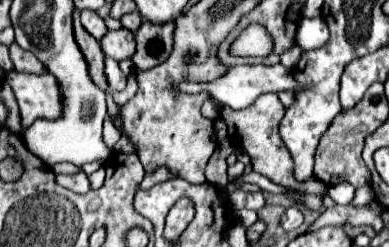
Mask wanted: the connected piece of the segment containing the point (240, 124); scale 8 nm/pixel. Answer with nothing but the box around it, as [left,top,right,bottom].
[209,94,325,194]

